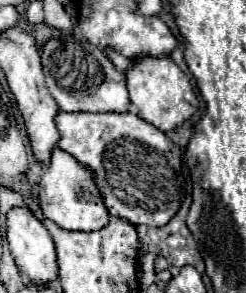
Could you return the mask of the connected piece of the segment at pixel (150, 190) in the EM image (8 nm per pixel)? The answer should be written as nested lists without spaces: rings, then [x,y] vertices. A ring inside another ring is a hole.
[[[63,113],[55,115],[55,125],[59,129],[59,147],[71,153],[77,161],[95,171],[97,187],[105,199],[109,215],[127,219],[133,225],[161,227],[165,225],[181,205],[181,191],[177,189],[177,169],[181,165],[181,151],[173,141],[165,137],[163,131],[149,125],[135,113]]]

